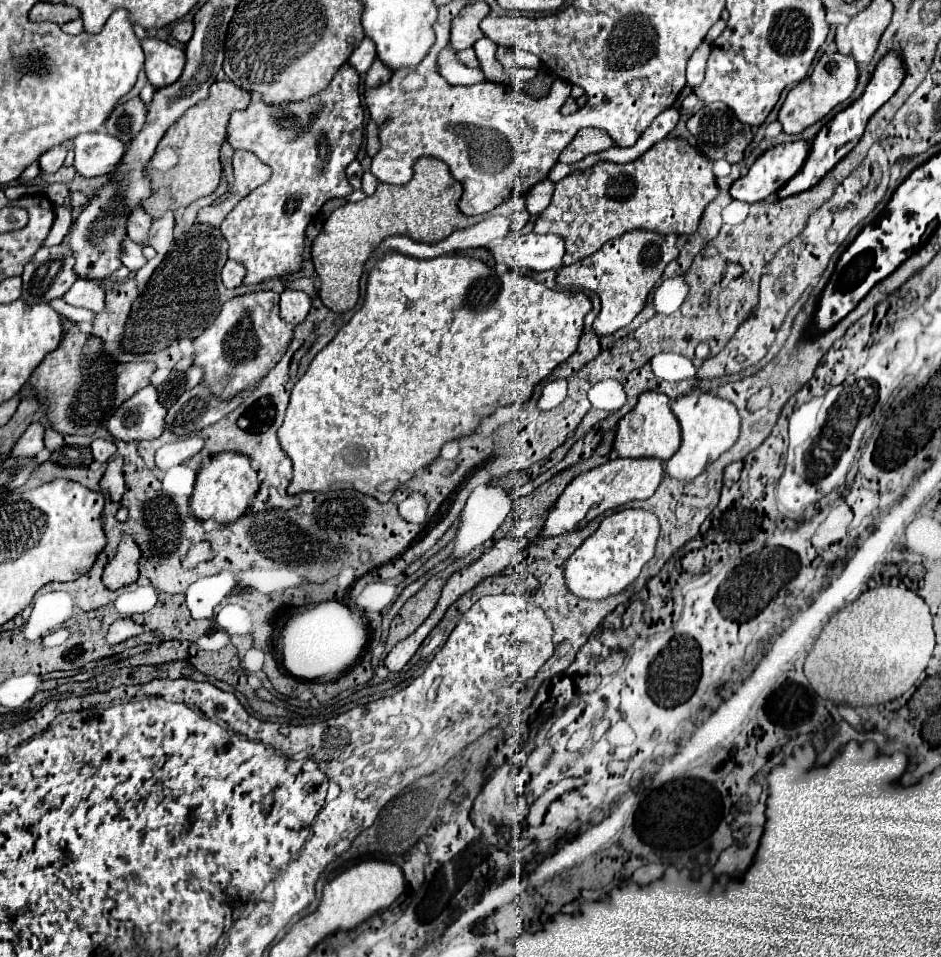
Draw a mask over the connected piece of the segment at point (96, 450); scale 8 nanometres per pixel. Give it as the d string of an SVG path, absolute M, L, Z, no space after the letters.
M95 439L91 443L91 451L93 451L93 457L95 461L99 463L107 463L113 455L115 455L115 443L113 441L107 441L107 439Z

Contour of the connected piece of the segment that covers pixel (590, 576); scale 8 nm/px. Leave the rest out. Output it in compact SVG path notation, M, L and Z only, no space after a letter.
M623 509L605 517L601 523L603 531L595 531L587 539L587 569L583 569L581 577L565 577L569 591L589 601L621 593L629 583L633 583L643 565L653 557L659 537L659 521L645 509Z

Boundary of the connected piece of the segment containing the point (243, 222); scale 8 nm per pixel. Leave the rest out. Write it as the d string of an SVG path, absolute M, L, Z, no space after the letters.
M345 63L335 73L329 87L309 99L283 105L267 105L263 101L257 101L251 103L245 111L231 113L227 127L229 145L233 149L251 151L273 169L271 179L265 185L257 187L253 193L249 193L245 199L241 199L221 225L221 233L229 241L229 259L243 263L247 269L247 277L243 283L255 285L299 271L303 239L309 221L321 211L325 201L333 197L347 197L353 191L347 181L345 169L351 161L355 161L357 151L364 141L364 111L359 82L357 71L353 71L353 67Z

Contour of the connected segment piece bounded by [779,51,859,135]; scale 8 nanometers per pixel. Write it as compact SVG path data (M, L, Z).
M839 51L823 53L819 57L813 73L789 91L785 103L779 111L779 121L783 125L783 131L787 135L797 135L803 129L807 129L809 125L821 121L835 105L839 105L839 103L843 103L845 99L851 97L851 93L857 87L857 77L859 77L857 63L851 55L841 55Z

